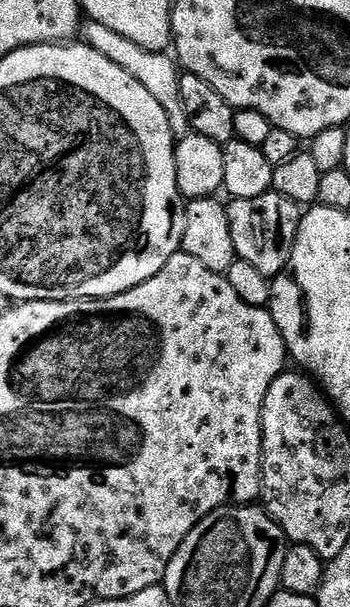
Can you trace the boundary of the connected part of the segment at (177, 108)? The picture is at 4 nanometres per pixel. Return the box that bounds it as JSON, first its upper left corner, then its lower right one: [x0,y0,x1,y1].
[81,19,192,139]

